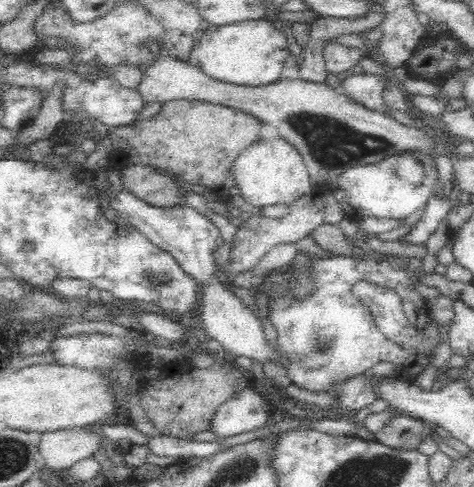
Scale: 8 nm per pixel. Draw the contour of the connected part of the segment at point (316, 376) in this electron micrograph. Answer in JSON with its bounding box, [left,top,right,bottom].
[262,251,429,394]

